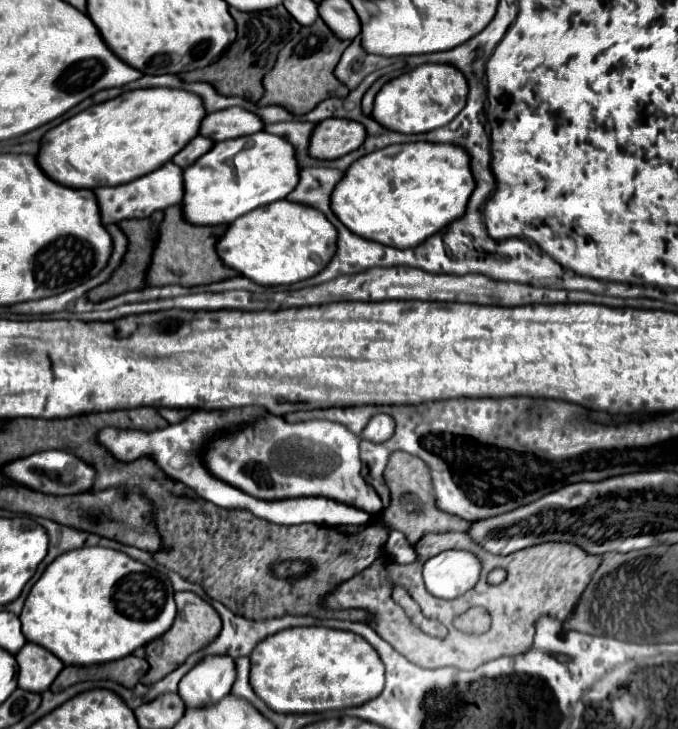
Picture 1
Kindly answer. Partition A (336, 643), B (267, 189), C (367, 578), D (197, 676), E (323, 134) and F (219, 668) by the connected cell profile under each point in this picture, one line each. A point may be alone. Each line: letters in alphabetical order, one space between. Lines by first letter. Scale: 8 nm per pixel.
A
B
C
D F
E

